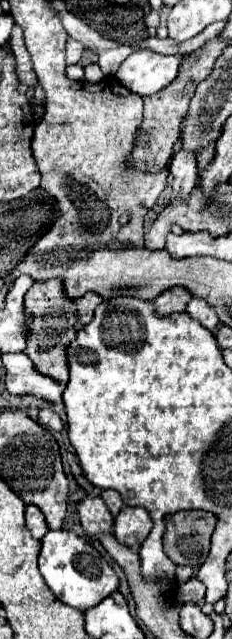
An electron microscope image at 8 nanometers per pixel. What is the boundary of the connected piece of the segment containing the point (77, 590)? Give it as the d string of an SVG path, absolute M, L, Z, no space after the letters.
M48 531L42 539L42 551L38 557L40 573L46 581L46 585L52 589L52 593L66 605L76 607L80 611L88 611L90 607L96 607L102 599L110 597L114 591L118 591L120 579L102 559L102 555L92 547L92 543L84 537L78 537L72 531Z

